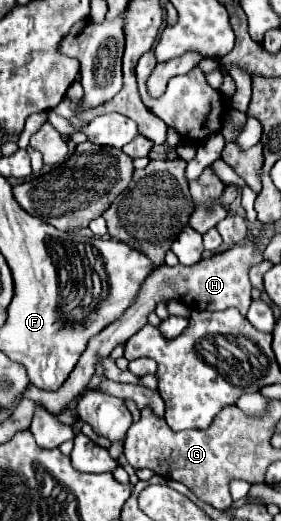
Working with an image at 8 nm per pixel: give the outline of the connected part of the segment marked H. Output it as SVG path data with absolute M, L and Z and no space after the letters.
M239 244L221 254L211 256L207 260L201 260L193 266L177 264L175 268L169 268L169 266L157 268L155 274L149 274L147 282L143 282L143 290L139 290L139 294L135 296L135 302L123 312L123 318L111 322L111 326L103 328L95 338L91 338L91 342L87 344L87 350L83 352L81 360L77 362L75 370L73 370L73 374L67 378L67 382L59 390L47 392L47 390L39 390L35 386L27 386L25 394L21 394L21 398L29 398L29 400L45 406L49 412L59 414L65 408L65 404L75 400L87 388L91 376L95 374L95 366L99 364L99 356L111 354L111 350L117 344L127 342L135 332L139 332L147 324L149 312L153 312L159 302L169 304L169 302L177 300L177 302L187 304L193 310L197 310L197 308L199 310L225 310L225 308L233 306L233 308L241 310L241 314L245 316L249 310L249 304L252 302L253 289L247 272L251 266L255 266L263 260L263 250L265 250L265 246L261 246L261 244Z

